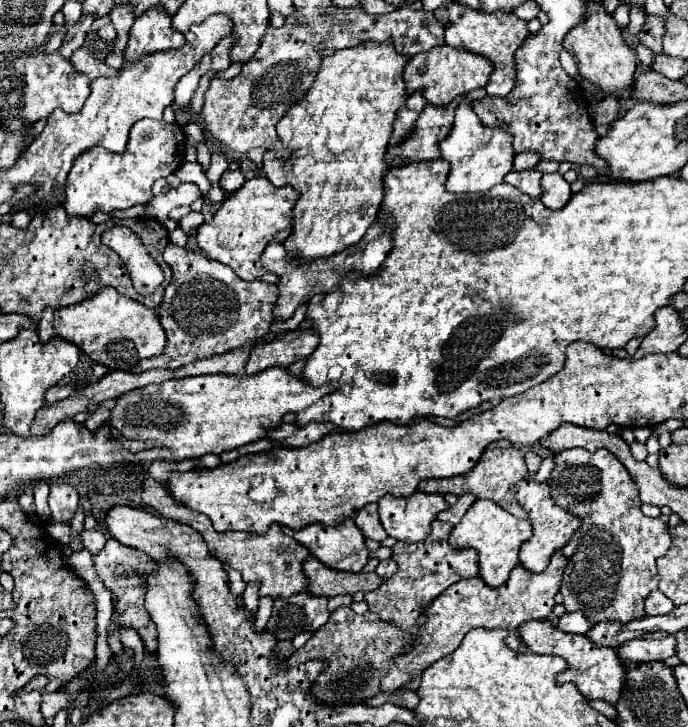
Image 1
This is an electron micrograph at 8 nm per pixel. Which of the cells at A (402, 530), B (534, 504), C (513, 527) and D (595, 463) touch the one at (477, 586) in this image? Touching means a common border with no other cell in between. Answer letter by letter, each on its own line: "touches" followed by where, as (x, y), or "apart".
A: apart
B: touches (543, 569)
C: touches (502, 584)
D: touches (563, 569)

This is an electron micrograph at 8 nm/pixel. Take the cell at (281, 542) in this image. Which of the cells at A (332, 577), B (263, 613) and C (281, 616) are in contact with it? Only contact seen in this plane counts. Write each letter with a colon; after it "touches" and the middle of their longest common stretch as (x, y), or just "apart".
A: touches (305, 573)
B: touches (268, 597)
C: touches (291, 596)

